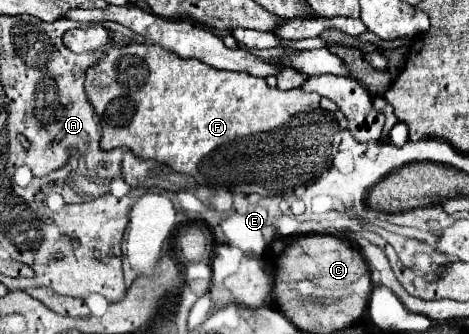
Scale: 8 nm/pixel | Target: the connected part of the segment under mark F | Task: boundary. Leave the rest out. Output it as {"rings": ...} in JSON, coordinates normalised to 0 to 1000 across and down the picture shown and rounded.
{"rings":[[[220,78],[147,90],[134,108],[134,126],[160,162],[220,150],[215,186],[198,192],[181,222],[181,281],[220,383],[215,449],[271,443],[292,473],[335,479],[382,521],[412,527],[420,551],[454,563],[471,551],[471,563],[484,569],[578,587],[676,539],[689,509],[697,509],[697,485],[706,497],[727,431],[727,383],[710,335],[689,335],[680,317],[684,287],[672,275],[574,263],[565,234],[531,216],[463,210],[420,174],[382,174],[326,132],[245,132],[232,90]]]}

